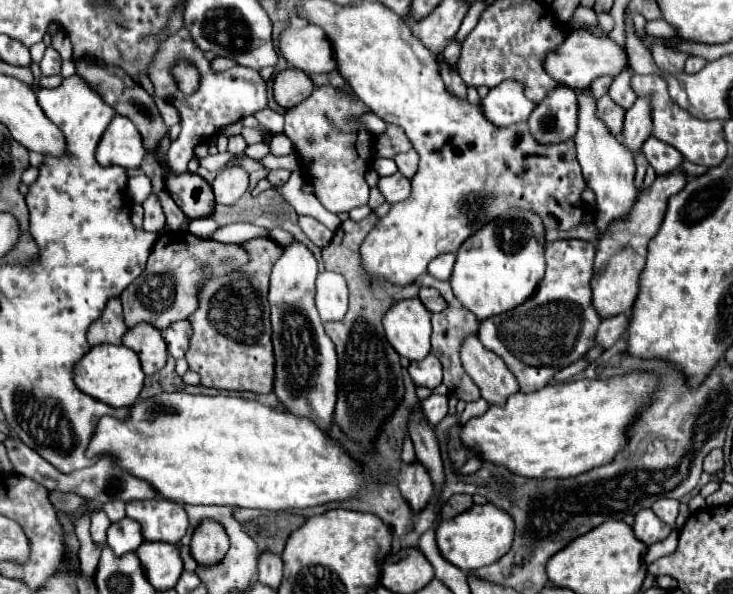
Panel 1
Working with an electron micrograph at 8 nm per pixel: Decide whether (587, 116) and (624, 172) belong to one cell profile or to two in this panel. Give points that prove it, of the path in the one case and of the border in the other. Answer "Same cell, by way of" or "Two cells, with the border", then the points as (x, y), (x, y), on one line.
Same cell, by way of (603, 145)

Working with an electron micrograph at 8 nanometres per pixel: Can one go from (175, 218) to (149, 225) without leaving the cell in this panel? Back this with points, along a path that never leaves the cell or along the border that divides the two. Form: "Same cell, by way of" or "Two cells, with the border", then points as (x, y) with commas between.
Two cells, with the border (157, 194), (160, 200), (159, 202), (162, 205), (162, 209), (164, 210), (164, 215), (166, 215), (166, 224)

